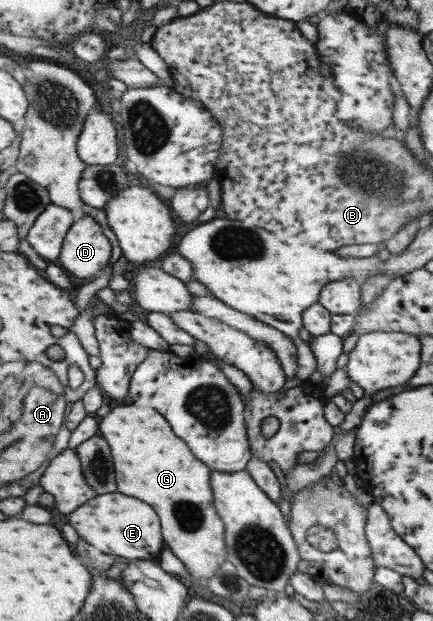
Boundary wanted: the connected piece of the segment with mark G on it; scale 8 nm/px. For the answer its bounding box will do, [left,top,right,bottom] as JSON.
[100,406,228,581]

